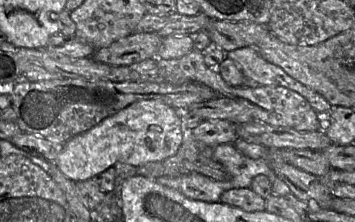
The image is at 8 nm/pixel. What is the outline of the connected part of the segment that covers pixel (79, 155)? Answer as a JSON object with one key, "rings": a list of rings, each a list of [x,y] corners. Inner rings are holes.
{"rings":[[[159,100],[134,102],[90,130],[70,138],[54,164],[71,181],[89,180],[117,162],[135,167],[175,155],[184,140],[181,114]]]}

